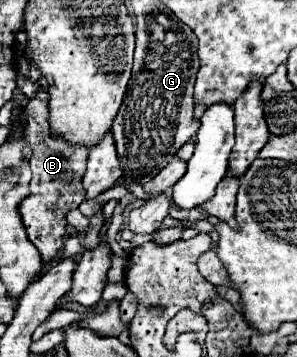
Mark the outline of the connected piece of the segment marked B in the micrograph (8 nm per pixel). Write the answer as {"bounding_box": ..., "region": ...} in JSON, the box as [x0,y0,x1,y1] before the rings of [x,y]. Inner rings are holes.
{"bounding_box":[18,86,88,264],"region":[[[38,86],[38,92],[28,98],[22,108],[22,140],[26,140],[32,148],[32,182],[30,196],[26,196],[18,212],[26,226],[30,242],[40,250],[44,264],[54,260],[54,256],[62,250],[64,234],[66,234],[66,214],[80,206],[86,200],[86,190],[82,186],[82,176],[86,170],[88,148],[82,144],[70,144],[60,136],[52,136],[50,132],[50,112],[48,112],[50,94],[44,86]]]}

